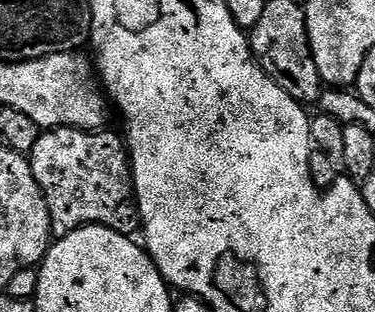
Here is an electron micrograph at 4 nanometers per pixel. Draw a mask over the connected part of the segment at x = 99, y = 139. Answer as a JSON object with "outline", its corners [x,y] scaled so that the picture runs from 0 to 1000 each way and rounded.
{"outline":[[[133,413],[112,423],[104,458],[72,494],[77,532],[93,561],[93,587],[120,628],[131,712],[141,760],[176,760],[189,740],[227,721],[272,721],[309,747],[355,753],[379,731],[381,712],[365,679],[355,628],[355,545],[336,455],[293,420],[240,420],[235,413]]]}

